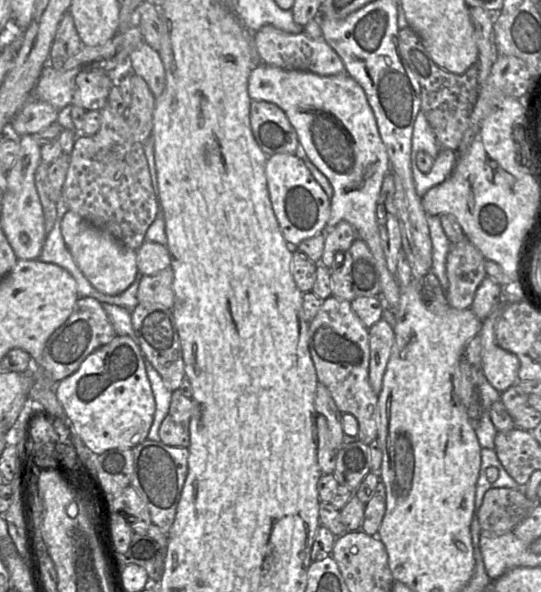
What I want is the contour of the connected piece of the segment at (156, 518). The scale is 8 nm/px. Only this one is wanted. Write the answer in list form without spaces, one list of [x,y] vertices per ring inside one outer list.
[[[146,439],[132,448],[133,473],[131,486],[147,505],[151,522],[168,532],[175,519],[183,485],[188,471],[189,450],[174,447],[163,442]]]

